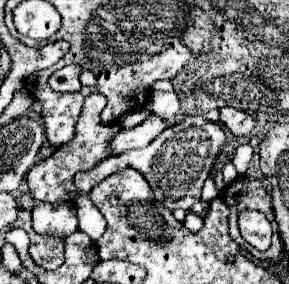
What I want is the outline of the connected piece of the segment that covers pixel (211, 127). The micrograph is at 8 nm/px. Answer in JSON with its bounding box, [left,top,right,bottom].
[75,115,225,241]

